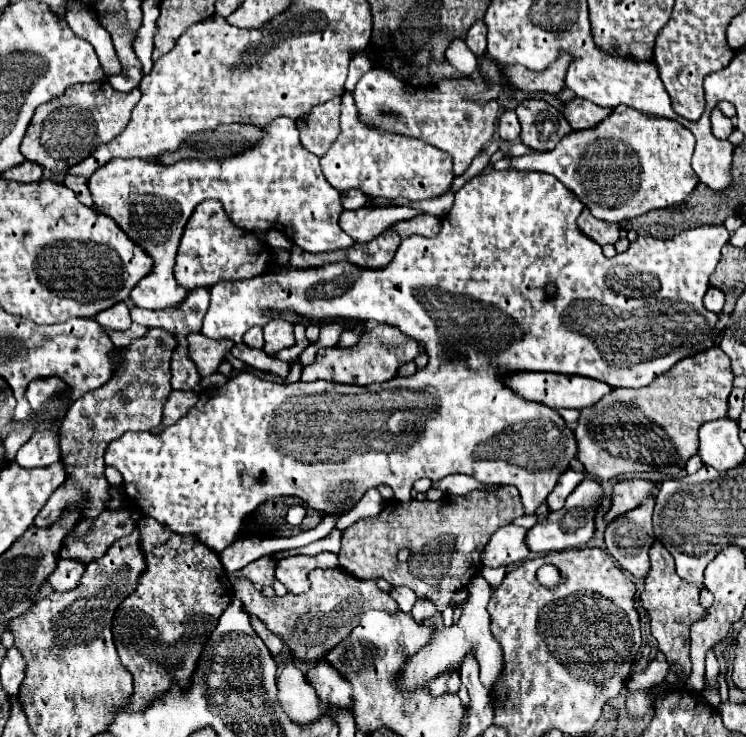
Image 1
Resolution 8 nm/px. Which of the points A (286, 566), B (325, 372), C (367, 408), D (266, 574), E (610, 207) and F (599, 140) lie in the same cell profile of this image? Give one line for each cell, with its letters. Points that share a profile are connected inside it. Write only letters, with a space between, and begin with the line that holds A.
A
B
C
D
E F

